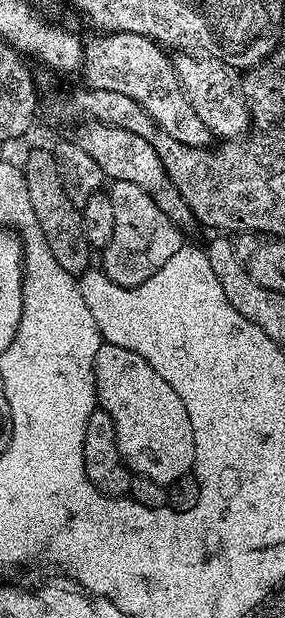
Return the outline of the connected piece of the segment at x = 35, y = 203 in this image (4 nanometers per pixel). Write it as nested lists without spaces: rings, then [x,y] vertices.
[[[47,147],[31,150],[25,159],[25,165],[23,164],[22,173],[27,183],[27,195],[30,196],[35,219],[38,220],[43,236],[47,239],[47,247],[51,247],[51,255],[59,259],[59,264],[68,273],[74,275],[84,273],[91,265],[89,261],[91,246],[82,233],[81,212],[63,187],[62,177],[59,175],[52,150]]]

